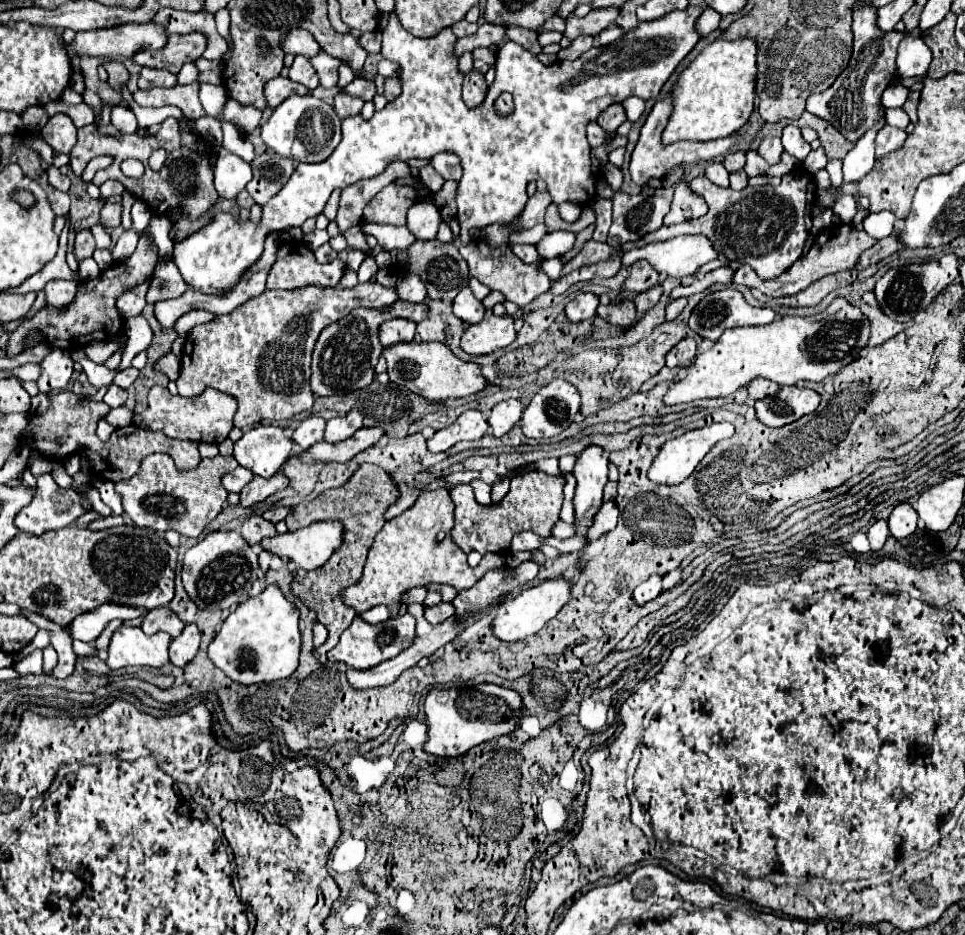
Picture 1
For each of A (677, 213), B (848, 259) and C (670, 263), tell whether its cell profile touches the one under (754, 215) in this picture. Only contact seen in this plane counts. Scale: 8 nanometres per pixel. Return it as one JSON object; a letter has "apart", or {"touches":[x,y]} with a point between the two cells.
{"A":{"touches":[695,217]},"B":{"touches":[764,278]},"C":{"touches":[671,239]}}

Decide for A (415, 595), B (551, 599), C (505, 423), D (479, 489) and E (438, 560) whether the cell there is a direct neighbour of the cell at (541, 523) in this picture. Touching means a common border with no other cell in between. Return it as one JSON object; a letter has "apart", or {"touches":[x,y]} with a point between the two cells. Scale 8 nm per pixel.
{"A":"apart","B":"apart","C":"apart","D":{"touches":[475,498]},"E":{"touches":[453,525]}}

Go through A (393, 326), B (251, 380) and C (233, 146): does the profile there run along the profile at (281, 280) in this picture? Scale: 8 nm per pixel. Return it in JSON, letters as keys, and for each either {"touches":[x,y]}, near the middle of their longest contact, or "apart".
{"A":"apart","B":{"touches":[301,286]},"C":"apart"}

